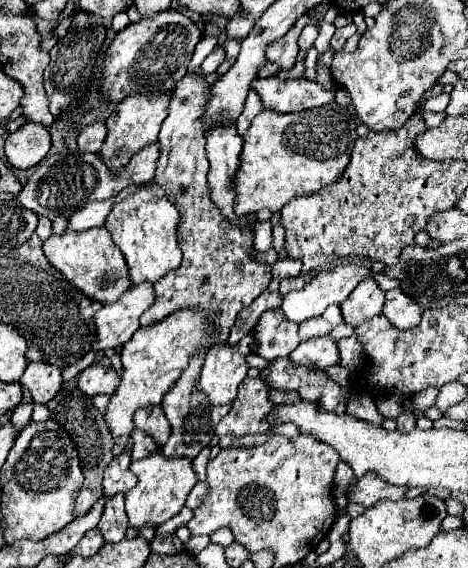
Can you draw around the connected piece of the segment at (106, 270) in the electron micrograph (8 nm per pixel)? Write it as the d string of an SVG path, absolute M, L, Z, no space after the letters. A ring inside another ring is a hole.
M91 228L85 232L67 230L63 236L51 236L43 242L43 252L71 284L97 302L115 302L125 290L131 288L127 262L105 228Z

